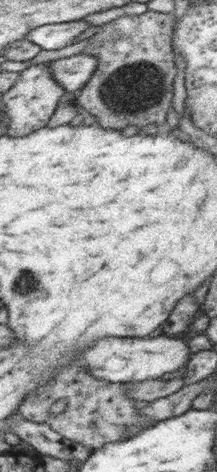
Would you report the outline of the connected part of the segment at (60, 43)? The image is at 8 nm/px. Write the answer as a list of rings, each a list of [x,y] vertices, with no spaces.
[[[83,19],[68,23],[39,26],[34,28],[25,39],[37,44],[43,50],[59,50],[75,43],[75,38],[89,27],[90,24]]]

